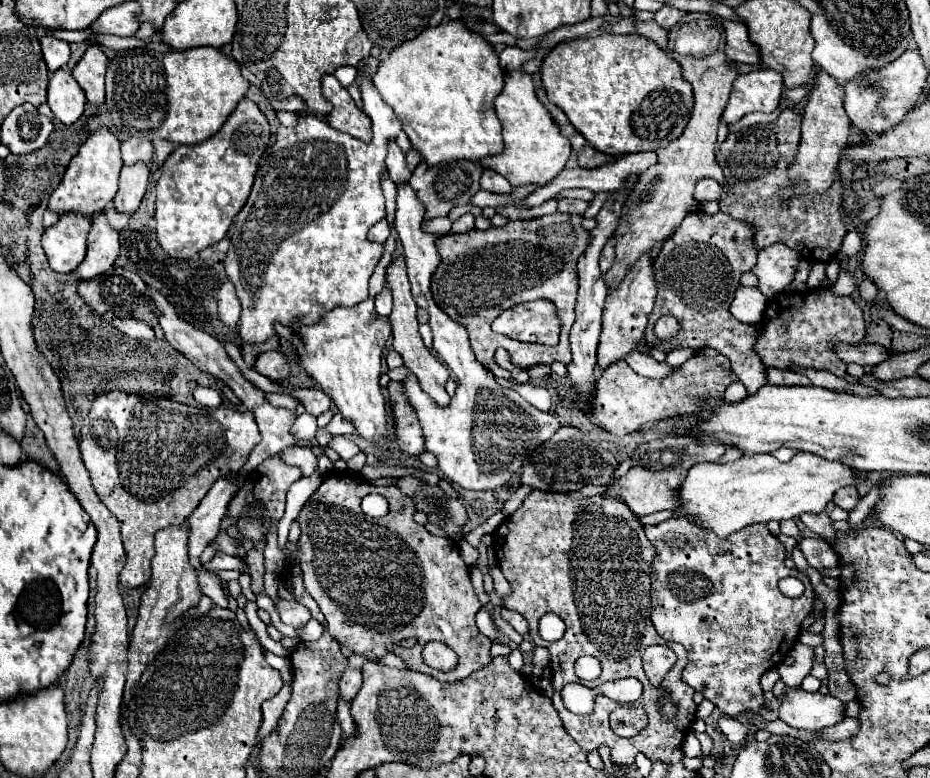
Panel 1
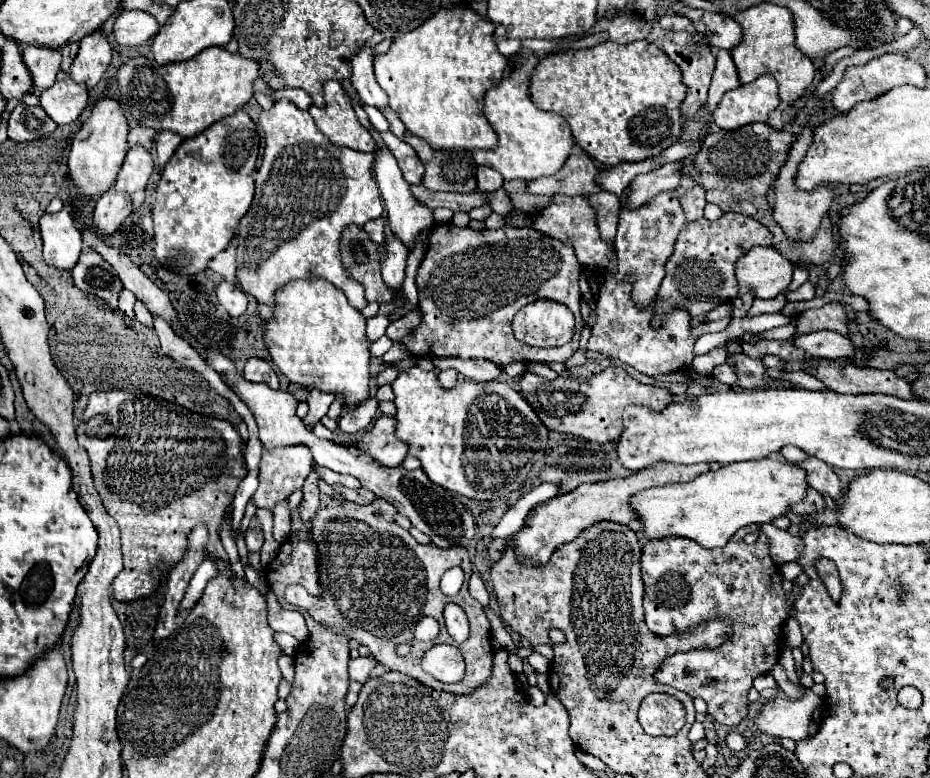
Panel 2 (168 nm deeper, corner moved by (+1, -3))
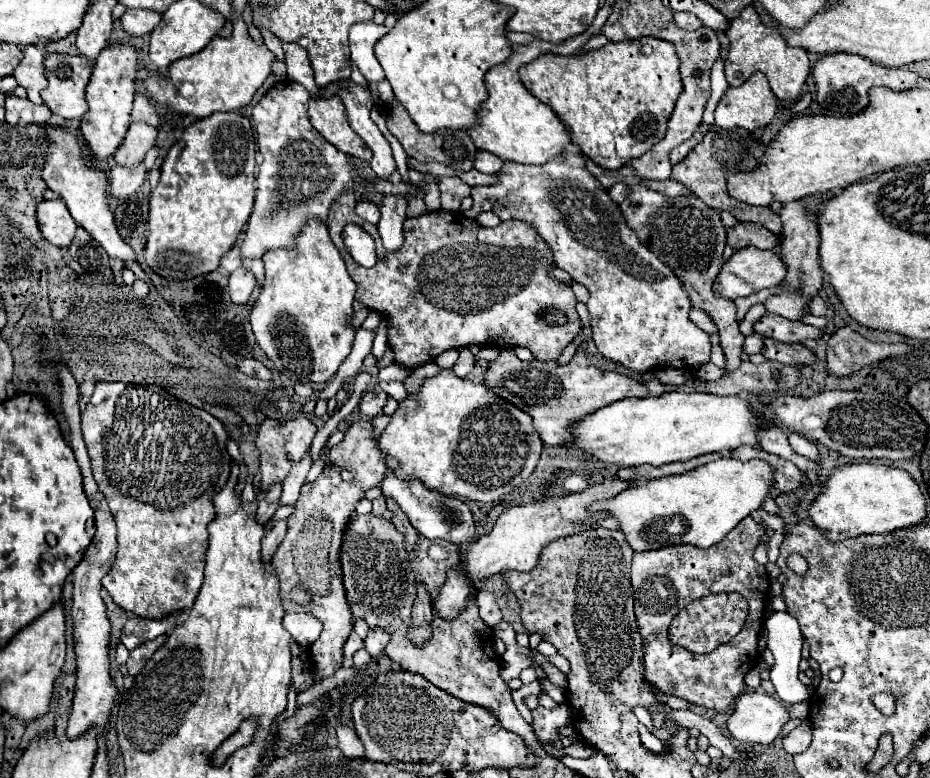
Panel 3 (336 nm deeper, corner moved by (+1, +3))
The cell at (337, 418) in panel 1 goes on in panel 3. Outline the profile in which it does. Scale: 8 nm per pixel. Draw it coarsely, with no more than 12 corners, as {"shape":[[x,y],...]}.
{"shape":[[380,388],[364,392],[358,404],[362,416],[374,418],[382,412],[388,394]]}

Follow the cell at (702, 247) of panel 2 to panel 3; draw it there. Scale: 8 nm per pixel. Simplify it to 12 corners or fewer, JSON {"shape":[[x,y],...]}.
{"shape":[[754,222],[726,228],[726,242],[736,250],[746,246],[776,248],[778,236]]}

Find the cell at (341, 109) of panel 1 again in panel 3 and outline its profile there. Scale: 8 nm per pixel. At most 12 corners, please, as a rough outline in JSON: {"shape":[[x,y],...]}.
{"shape":[[340,96],[310,98],[312,126],[360,160],[372,150],[352,132]]}

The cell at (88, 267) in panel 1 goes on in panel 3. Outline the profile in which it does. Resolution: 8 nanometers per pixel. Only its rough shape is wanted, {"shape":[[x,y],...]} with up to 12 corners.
{"shape":[[144,164],[110,168],[110,196],[126,200],[146,180]]}

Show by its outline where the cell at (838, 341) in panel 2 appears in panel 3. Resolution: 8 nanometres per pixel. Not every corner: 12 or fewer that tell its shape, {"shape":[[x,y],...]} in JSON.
{"shape":[[766,314],[754,332],[788,344],[808,344],[824,330]]}

